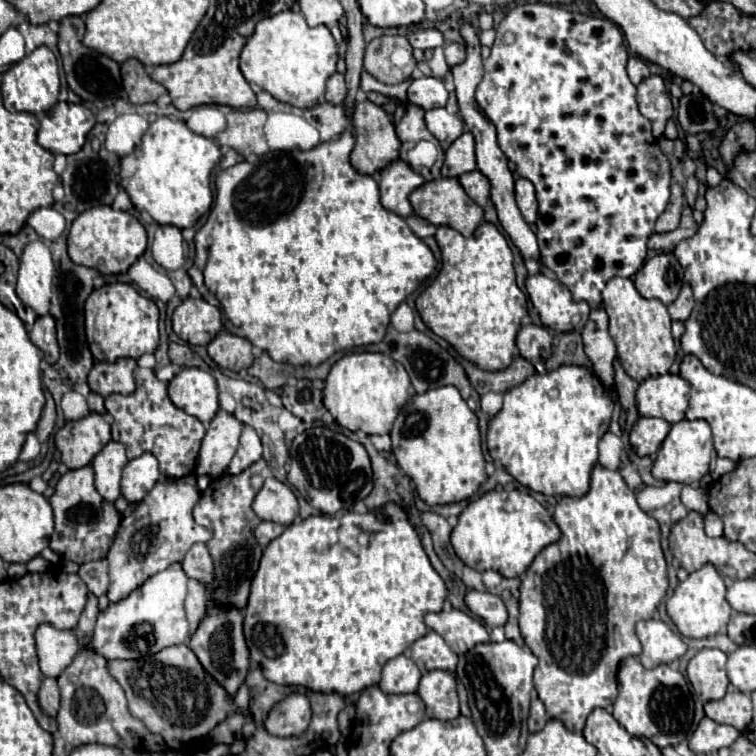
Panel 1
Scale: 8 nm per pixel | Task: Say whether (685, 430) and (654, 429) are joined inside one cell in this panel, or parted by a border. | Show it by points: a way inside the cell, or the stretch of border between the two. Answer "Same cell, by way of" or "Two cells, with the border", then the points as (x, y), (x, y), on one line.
Two cells, with the border (653, 458), (655, 457), (656, 453), (661, 449), (661, 444), (663, 444), (663, 440), (665, 440), (667, 434), (669, 434), (672, 425)

